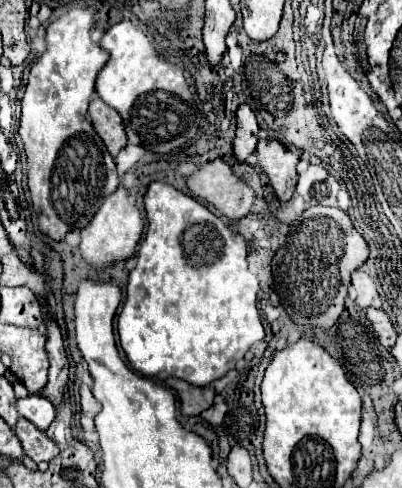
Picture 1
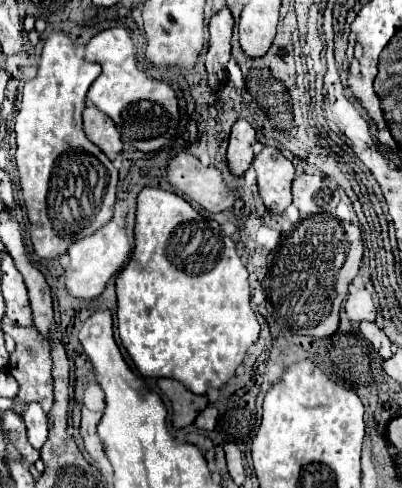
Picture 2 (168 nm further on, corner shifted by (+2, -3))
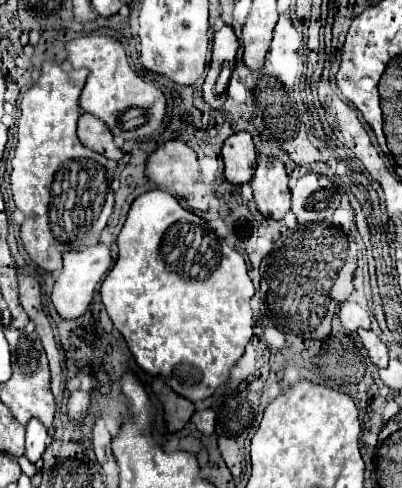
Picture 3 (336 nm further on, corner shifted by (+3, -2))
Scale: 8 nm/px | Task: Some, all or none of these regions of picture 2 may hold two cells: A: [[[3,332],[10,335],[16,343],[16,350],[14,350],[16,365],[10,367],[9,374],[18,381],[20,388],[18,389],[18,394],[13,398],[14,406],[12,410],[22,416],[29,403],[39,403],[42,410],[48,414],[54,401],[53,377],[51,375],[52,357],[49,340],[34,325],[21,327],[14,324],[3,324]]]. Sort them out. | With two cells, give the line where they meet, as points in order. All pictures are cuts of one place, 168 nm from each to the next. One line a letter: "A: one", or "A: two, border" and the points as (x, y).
A: one

